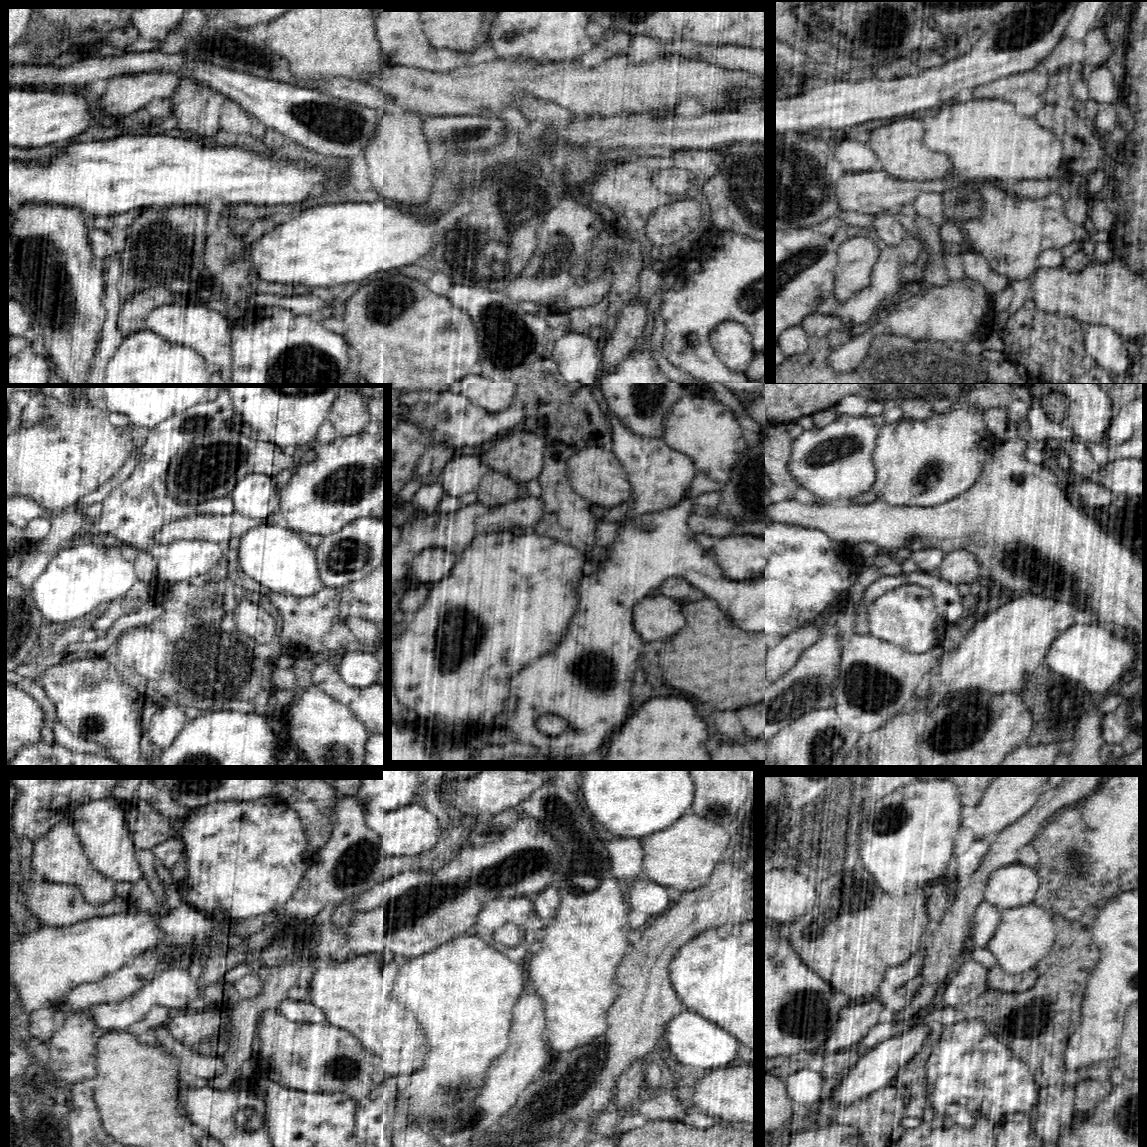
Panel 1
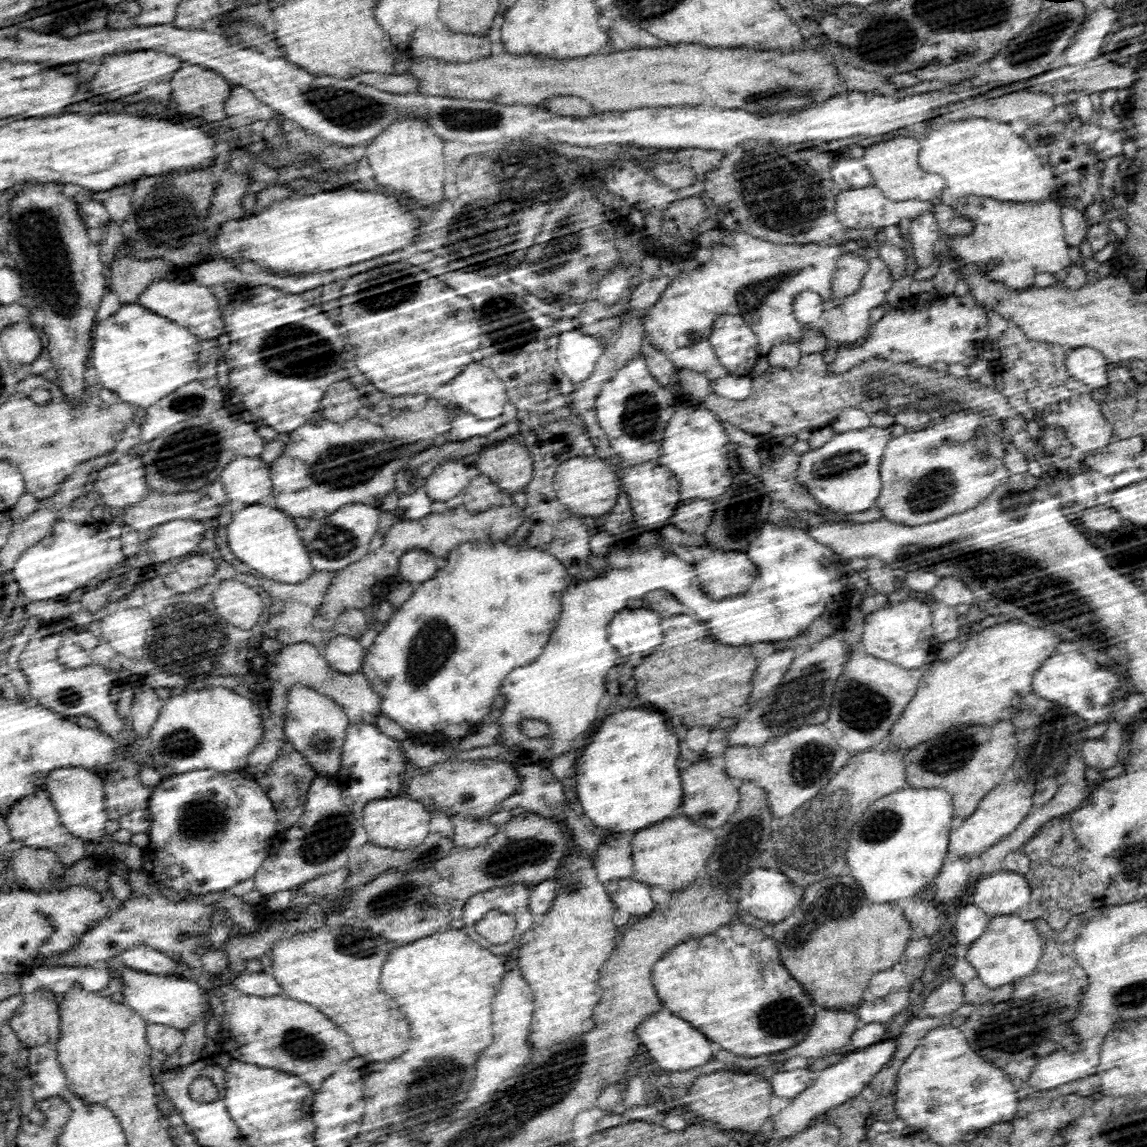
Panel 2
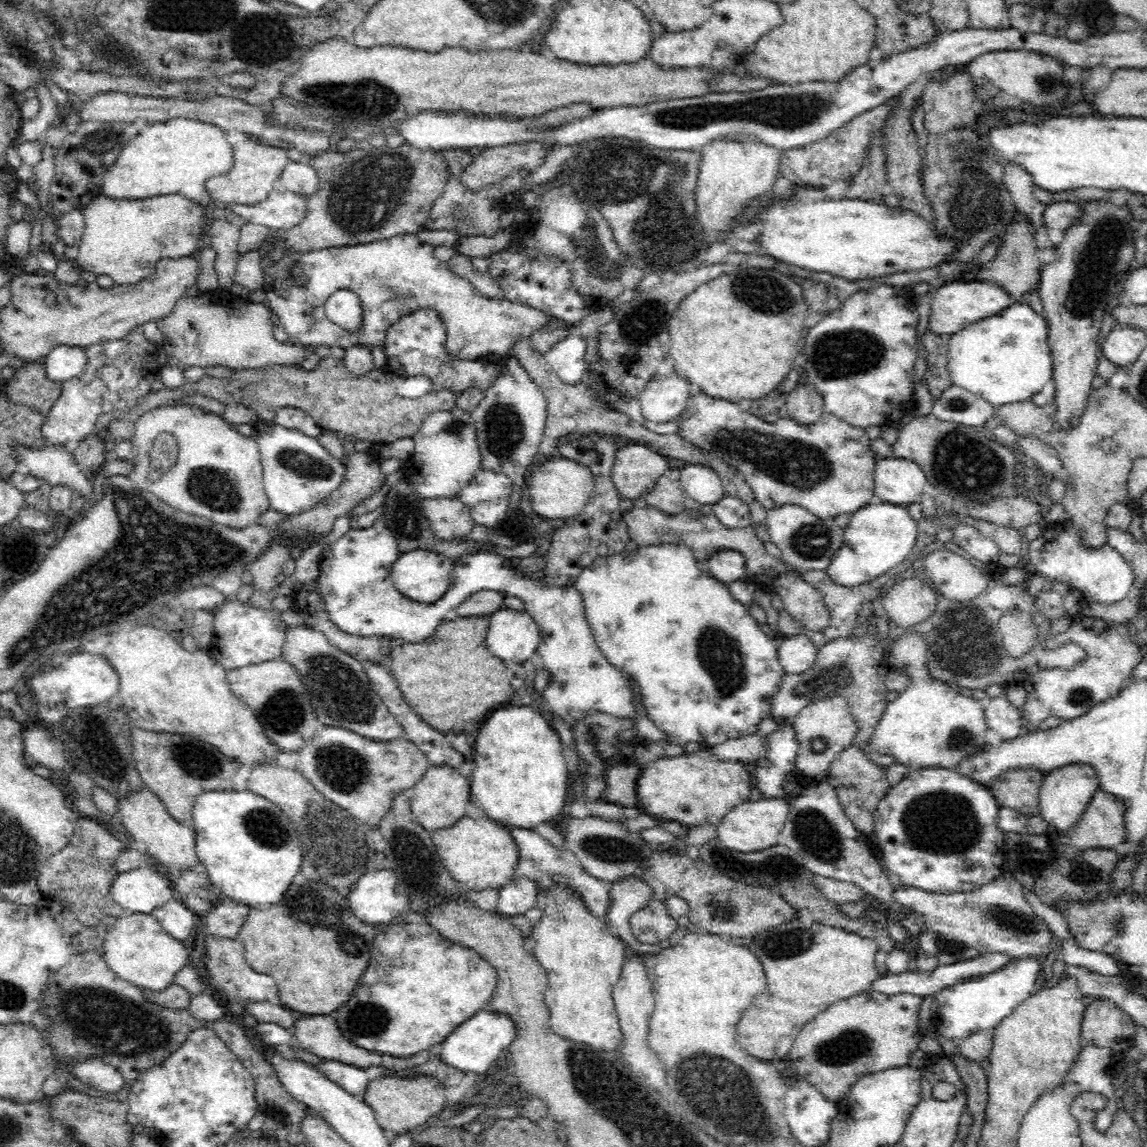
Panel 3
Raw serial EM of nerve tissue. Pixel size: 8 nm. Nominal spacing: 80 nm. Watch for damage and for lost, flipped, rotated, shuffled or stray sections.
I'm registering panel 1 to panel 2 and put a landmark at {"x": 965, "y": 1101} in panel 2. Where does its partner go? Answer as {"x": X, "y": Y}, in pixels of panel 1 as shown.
{"x": 988, "y": 1093}

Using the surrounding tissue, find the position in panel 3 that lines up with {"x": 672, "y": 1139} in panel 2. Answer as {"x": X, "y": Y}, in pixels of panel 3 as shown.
{"x": 474, "y": 1139}

